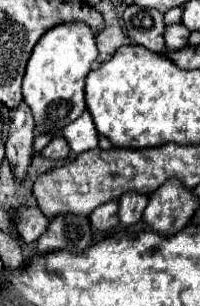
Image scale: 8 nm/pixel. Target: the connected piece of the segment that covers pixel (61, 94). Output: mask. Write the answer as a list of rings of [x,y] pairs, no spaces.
[[[60,23],[42,35],[30,55],[22,83],[24,101],[32,107],[36,119],[36,133],[62,133],[62,127],[82,115],[86,109],[84,81],[96,57],[96,35],[86,23]]]

